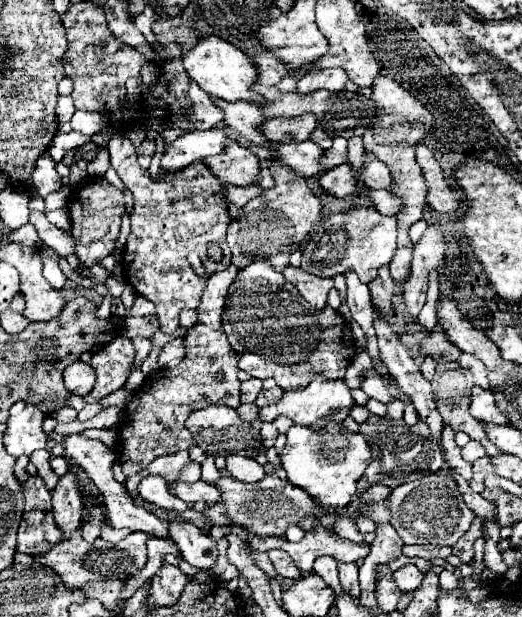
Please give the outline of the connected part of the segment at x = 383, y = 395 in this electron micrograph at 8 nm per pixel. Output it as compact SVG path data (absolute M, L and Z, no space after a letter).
M367 372L367 374L365 374L365 382L363 382L361 388L363 388L371 398L387 404L387 402L393 402L393 400L395 400L395 396L391 394L391 384L393 384L391 376L379 376L377 372Z

